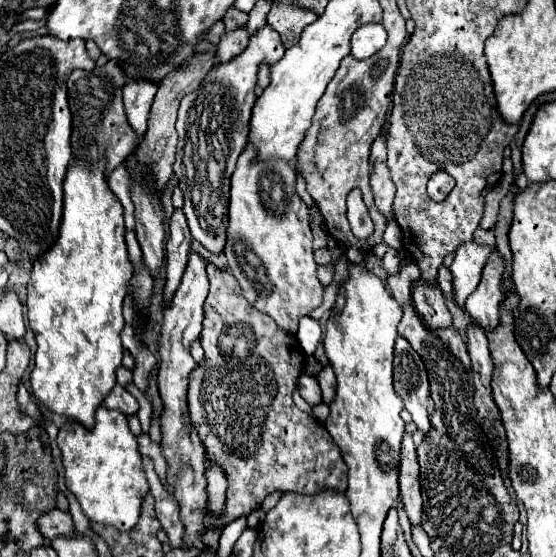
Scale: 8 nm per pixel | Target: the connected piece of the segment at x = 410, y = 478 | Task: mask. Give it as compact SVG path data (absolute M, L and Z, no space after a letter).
M404 434L400 448L400 498L404 504L404 512L412 524L420 524L422 518L422 496L418 482L418 458L416 446L412 442L412 434Z

